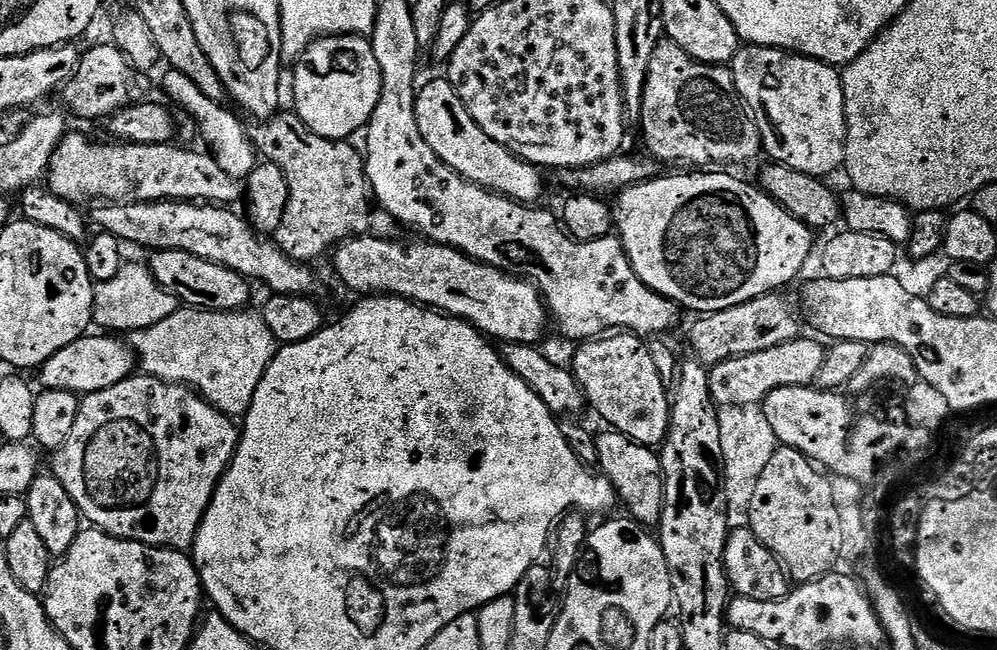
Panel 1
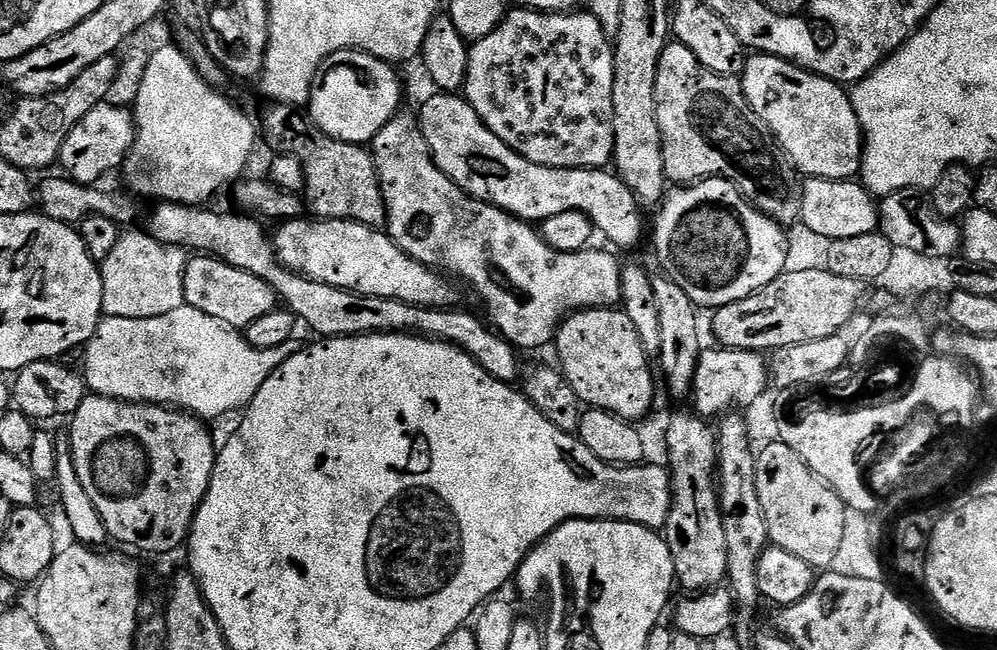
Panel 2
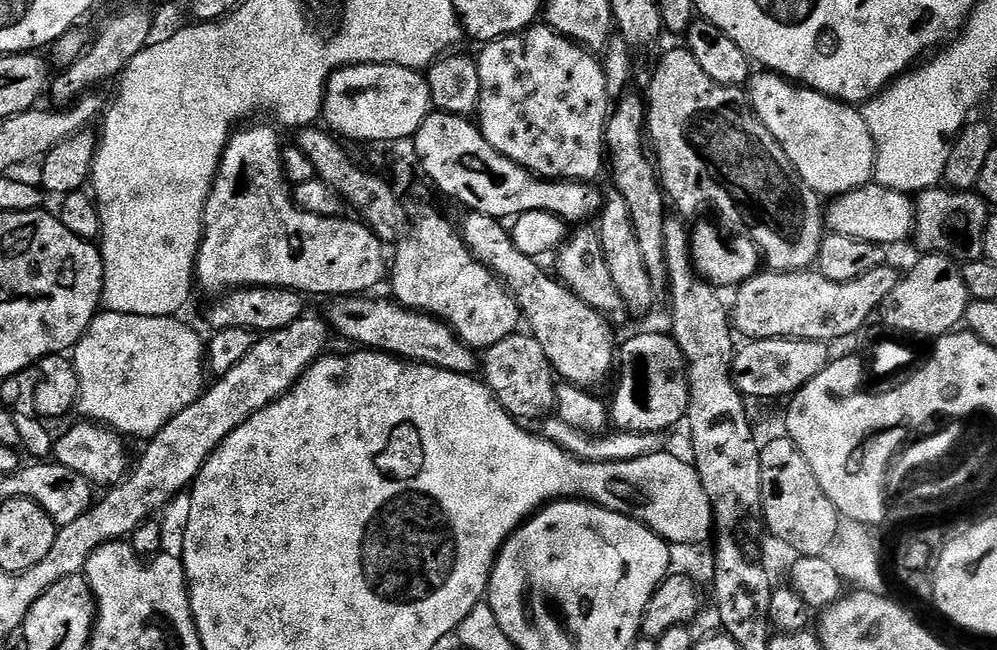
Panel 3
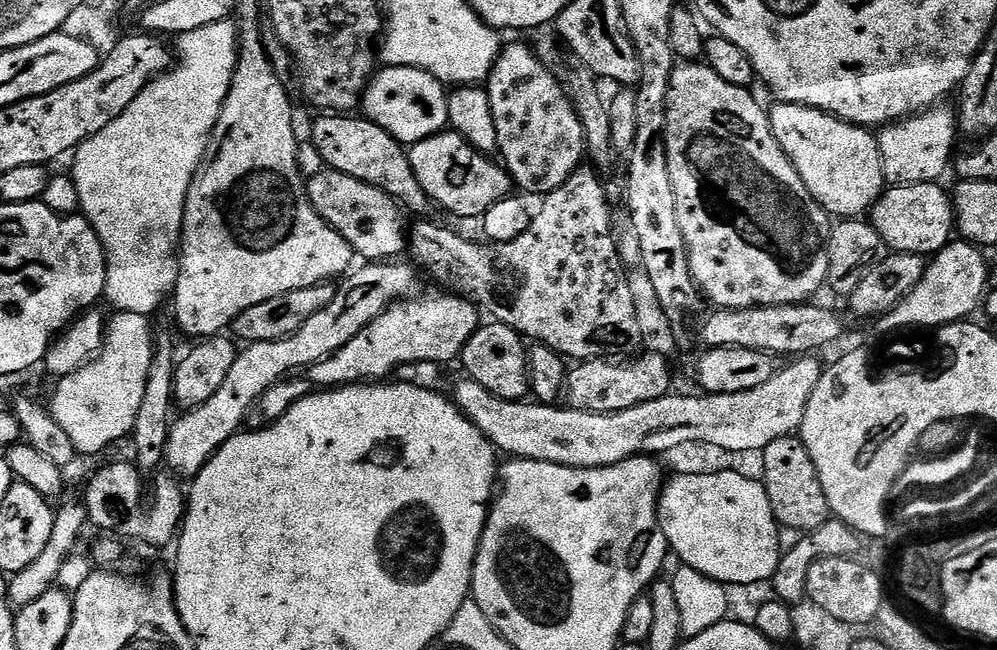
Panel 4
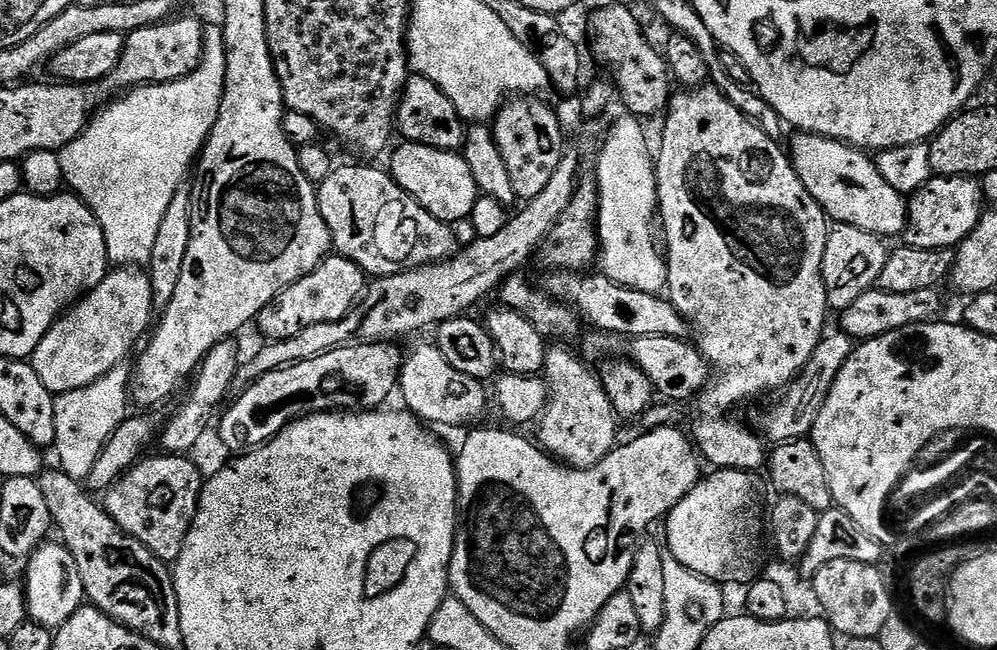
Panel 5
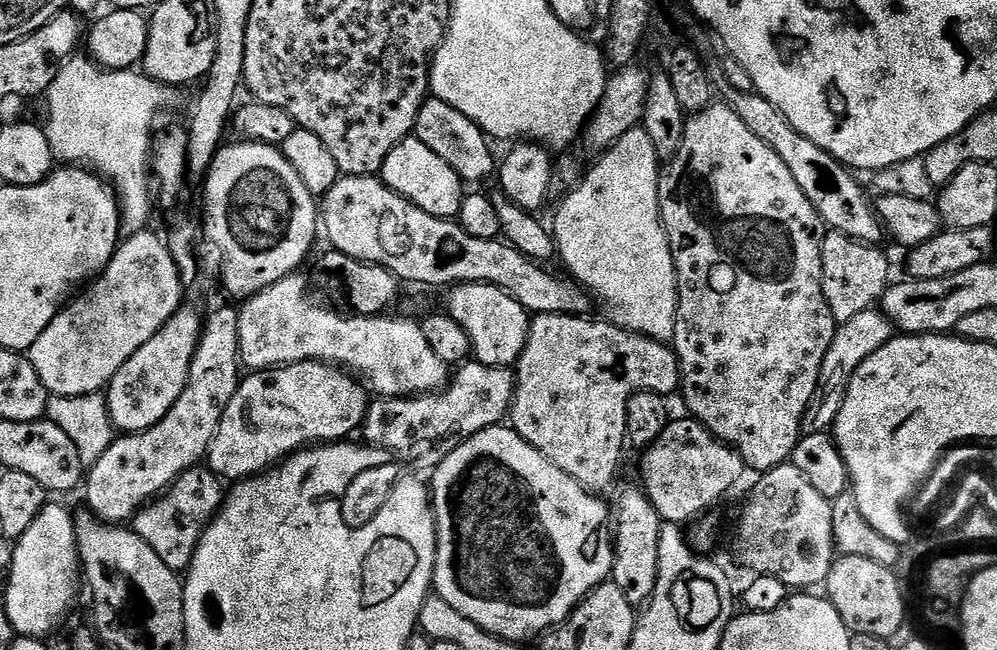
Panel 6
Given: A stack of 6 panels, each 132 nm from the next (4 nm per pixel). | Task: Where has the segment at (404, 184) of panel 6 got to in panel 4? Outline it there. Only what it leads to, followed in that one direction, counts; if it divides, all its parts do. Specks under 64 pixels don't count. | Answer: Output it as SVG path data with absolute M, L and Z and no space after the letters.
M451 130L411 145L408 157L429 201L433 205L441 204L442 207L449 208L456 216L483 217L490 206L499 200L509 199L511 192L508 191L513 191L514 188L512 177L495 159L492 161L485 153L474 150L474 146L467 144L459 134Z

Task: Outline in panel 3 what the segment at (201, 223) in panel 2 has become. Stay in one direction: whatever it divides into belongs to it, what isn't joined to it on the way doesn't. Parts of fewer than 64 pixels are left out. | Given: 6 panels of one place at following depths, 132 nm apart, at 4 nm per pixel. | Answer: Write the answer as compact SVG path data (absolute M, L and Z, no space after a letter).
M367 295L337 296L326 311L328 327L344 340L353 340L356 346L373 352L387 352L401 360L413 360L415 364L429 364L438 370L450 370L454 374L471 376L477 371L478 356L458 339L452 327L436 316L403 308L395 299L368 300Z

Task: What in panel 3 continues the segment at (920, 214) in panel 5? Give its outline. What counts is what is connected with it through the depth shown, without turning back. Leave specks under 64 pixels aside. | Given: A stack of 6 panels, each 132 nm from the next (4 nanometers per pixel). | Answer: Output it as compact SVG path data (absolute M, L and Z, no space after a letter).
M878 183L867 184L865 188L856 188L835 197L832 205L826 208L826 228L829 233L837 232L846 238L870 242L881 246L900 244L913 235L916 227L914 200L909 193L893 188L884 188Z

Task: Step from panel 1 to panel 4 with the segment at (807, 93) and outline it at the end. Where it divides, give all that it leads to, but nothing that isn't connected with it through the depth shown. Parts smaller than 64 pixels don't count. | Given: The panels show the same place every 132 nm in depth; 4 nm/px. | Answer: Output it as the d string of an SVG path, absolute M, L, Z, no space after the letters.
M773 103L768 121L774 138L790 158L806 190L832 218L860 218L886 191L879 139L859 124L848 124L810 106Z

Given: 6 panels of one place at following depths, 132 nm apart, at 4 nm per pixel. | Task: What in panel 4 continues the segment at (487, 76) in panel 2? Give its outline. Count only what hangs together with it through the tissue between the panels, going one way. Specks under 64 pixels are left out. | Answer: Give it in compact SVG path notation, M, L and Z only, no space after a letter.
M524 44L501 47L500 57L486 81L486 91L490 110L494 110L498 156L503 167L517 189L543 198L558 190L572 171L581 167L586 149L582 122L564 93L564 87L549 69L548 73L540 65L541 57L533 52Z

